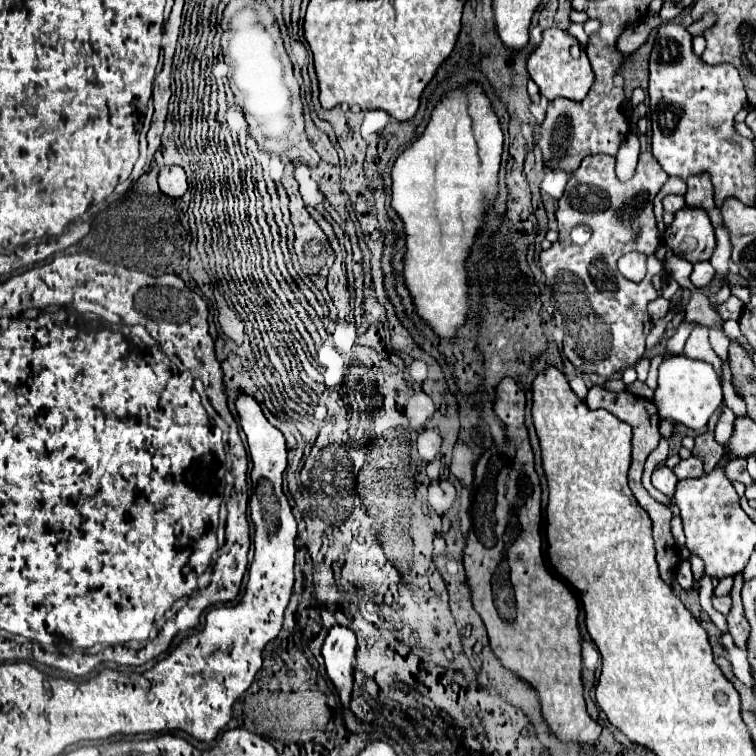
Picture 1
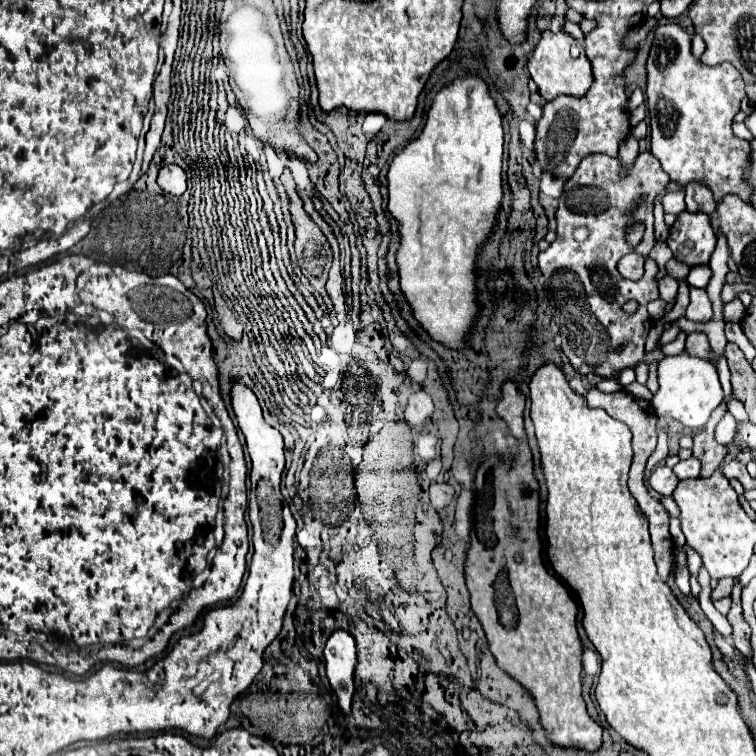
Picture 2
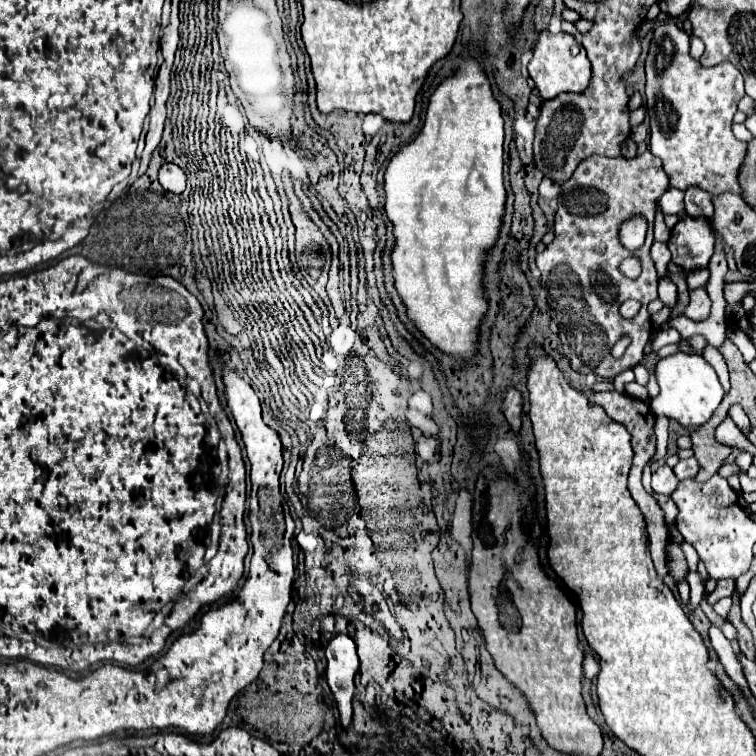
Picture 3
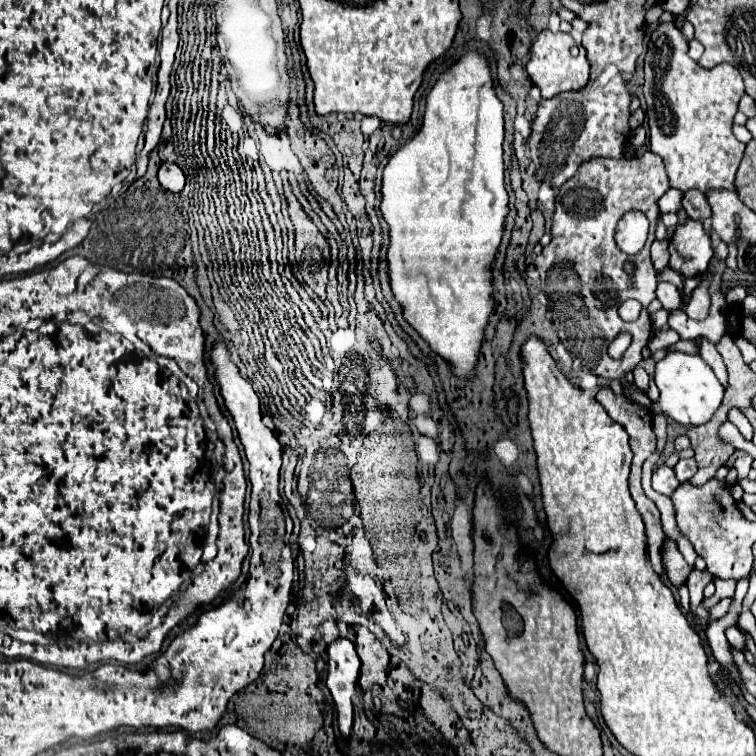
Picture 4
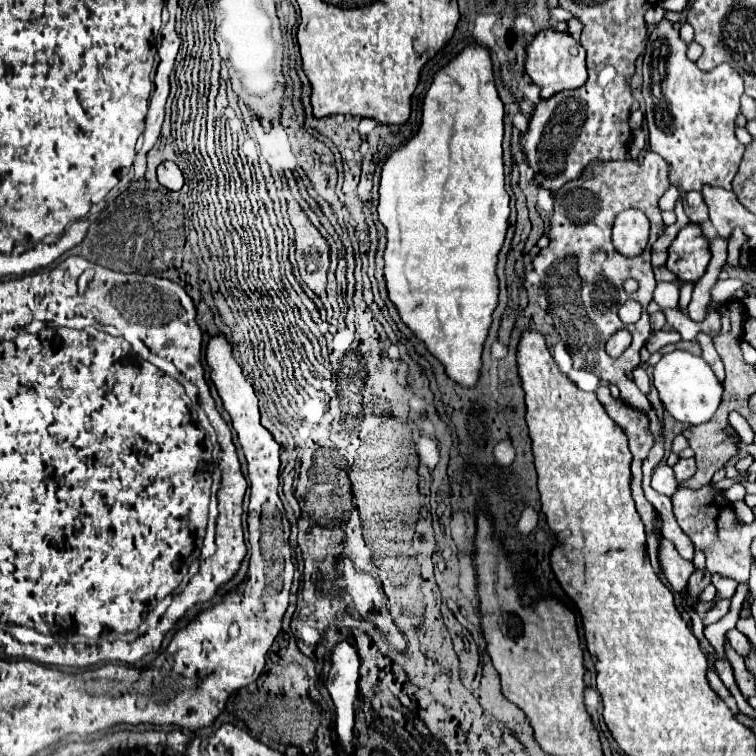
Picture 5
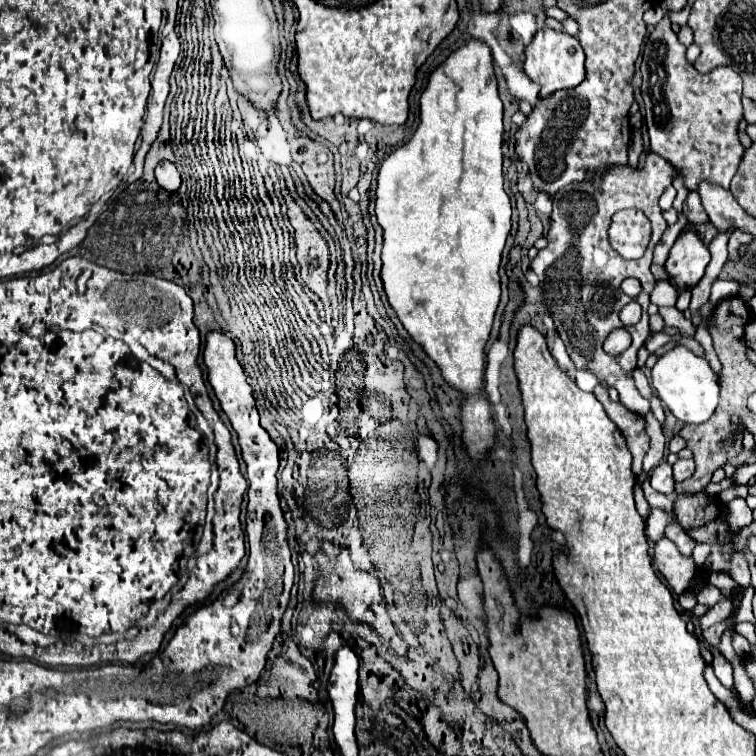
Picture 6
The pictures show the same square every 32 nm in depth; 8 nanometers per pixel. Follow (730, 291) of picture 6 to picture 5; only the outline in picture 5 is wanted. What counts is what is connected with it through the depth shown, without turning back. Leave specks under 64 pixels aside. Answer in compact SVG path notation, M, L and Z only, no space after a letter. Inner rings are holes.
M740 279L718 280L711 290L712 301L726 302L744 285Z

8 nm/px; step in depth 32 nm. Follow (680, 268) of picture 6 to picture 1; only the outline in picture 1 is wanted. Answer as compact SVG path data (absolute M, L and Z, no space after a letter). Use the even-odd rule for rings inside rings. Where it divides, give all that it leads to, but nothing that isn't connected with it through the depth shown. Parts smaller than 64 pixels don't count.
M684 206L674 214L674 222L666 228L664 242L682 258L688 262L704 262L710 260L712 250L714 250L714 226L710 224L710 218L704 208L690 208ZM694 238L696 248L694 250L684 250L684 240Z

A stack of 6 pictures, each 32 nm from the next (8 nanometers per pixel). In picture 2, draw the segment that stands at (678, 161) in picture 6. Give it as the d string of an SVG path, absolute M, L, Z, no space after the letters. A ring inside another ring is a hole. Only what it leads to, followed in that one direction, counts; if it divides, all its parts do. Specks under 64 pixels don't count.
M668 22L656 28L656 36L652 42L652 50L648 56L648 114L650 114L650 126L652 126L652 154L660 160L662 170L670 176L670 180L676 180L680 184L688 184L690 180L704 180L710 190L714 192L714 200L720 202L726 194L736 194L744 202L750 202L752 186L746 180L746 172L750 170L750 154L752 146L748 140L738 138L732 132L732 120L736 112L740 110L740 102L746 96L744 92L744 80L740 72L724 62L718 66L706 66L696 56L692 56L690 50L690 34L686 28L682 28L676 22Z

